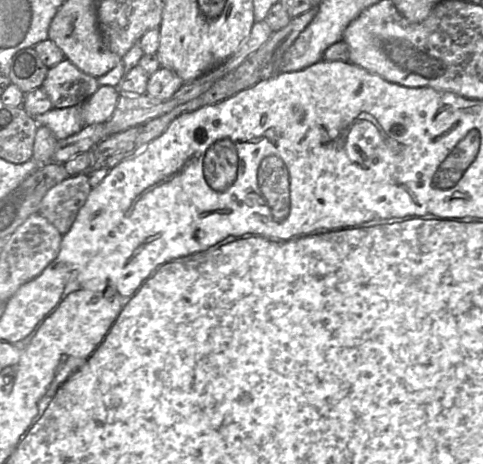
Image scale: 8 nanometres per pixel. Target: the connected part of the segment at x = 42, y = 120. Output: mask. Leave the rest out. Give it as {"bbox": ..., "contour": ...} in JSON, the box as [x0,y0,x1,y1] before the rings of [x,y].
{"bbox":[32,106,85,140],"contour":[[[81,106],[52,108],[48,112],[32,117],[38,126],[49,128],[57,140],[65,139],[81,131],[85,124],[81,116]]]}

